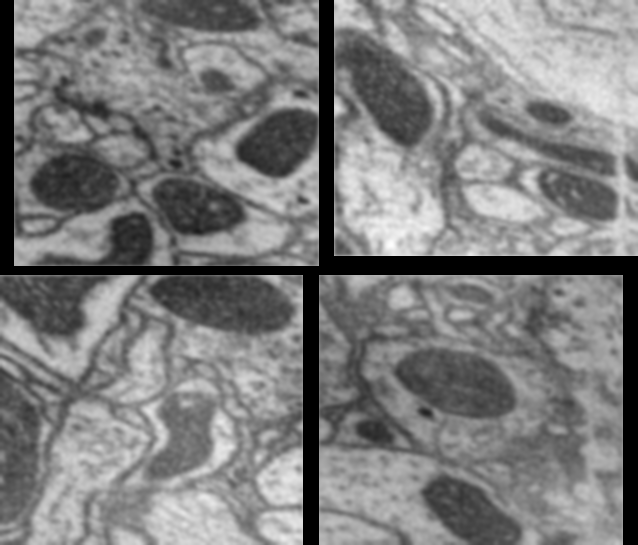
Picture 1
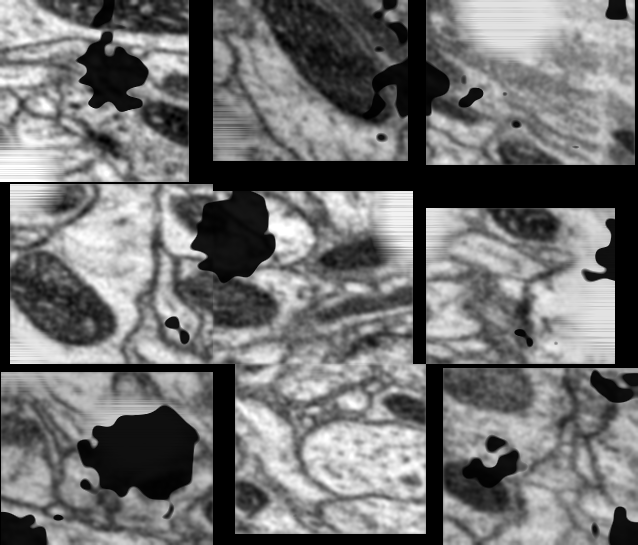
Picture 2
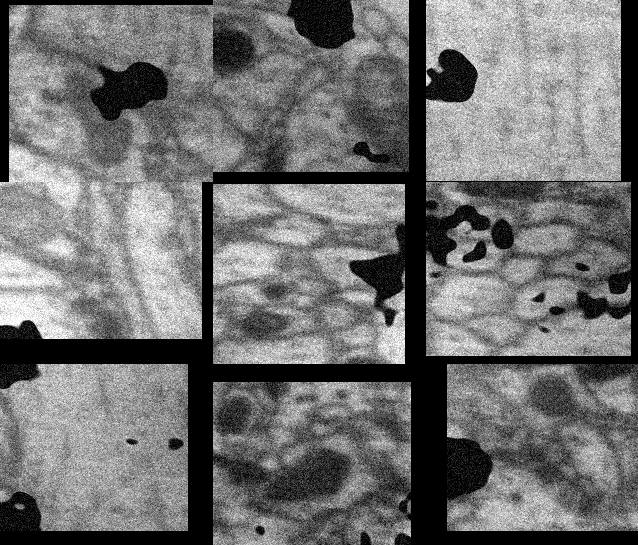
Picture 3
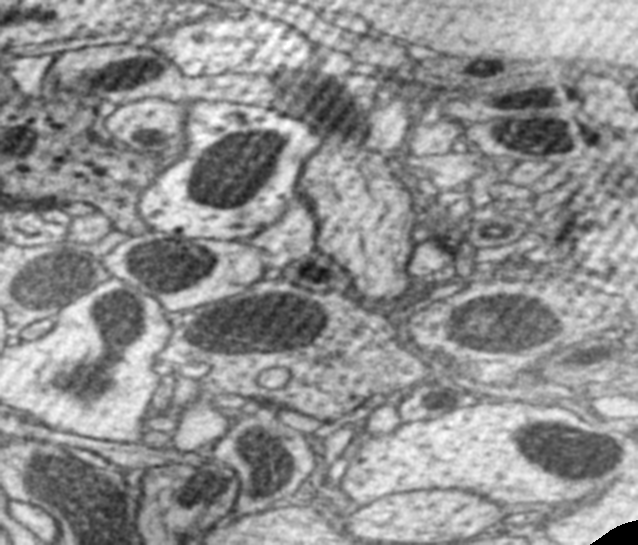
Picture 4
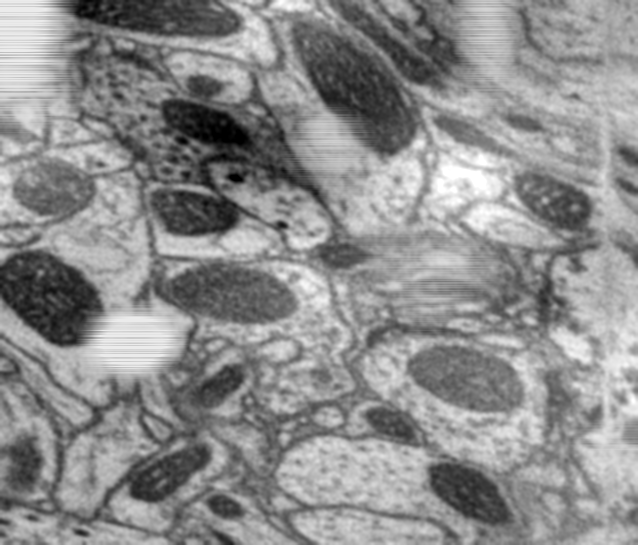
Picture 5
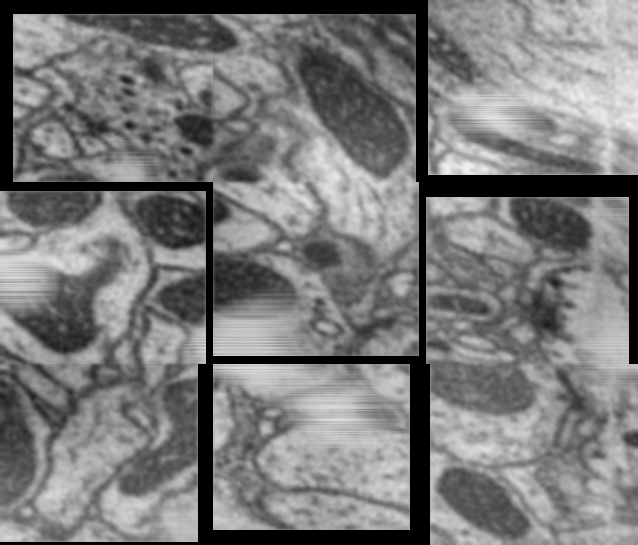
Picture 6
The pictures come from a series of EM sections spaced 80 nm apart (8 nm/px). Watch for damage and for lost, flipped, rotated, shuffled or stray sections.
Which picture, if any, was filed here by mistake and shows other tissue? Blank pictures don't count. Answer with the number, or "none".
3

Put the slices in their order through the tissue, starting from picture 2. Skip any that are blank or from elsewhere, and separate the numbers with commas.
2, 5, 6, 1, 4

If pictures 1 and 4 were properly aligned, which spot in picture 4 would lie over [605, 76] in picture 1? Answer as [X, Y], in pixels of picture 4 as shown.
[515, 13]

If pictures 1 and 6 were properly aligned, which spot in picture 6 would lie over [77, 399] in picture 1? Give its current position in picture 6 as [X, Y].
[78, 393]

